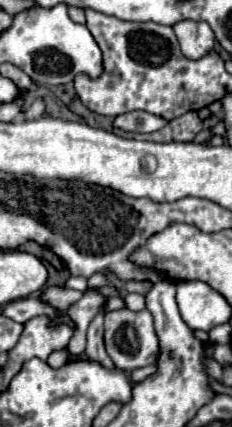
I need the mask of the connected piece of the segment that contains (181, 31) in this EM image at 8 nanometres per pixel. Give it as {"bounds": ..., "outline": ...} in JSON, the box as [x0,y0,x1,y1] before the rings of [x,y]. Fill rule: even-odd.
{"bounds":[174,21,214,59],"outline":[[[180,21],[174,25],[180,51],[186,59],[200,59],[214,49],[214,31],[202,21]]]}

